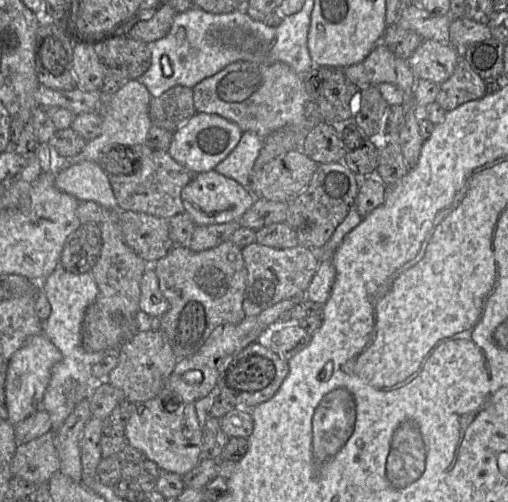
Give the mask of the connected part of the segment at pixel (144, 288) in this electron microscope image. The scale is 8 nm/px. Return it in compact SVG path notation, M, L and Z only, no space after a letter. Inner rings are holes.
M149 265L141 280L140 310L154 319L159 319L168 309L169 302L159 287L153 266Z

